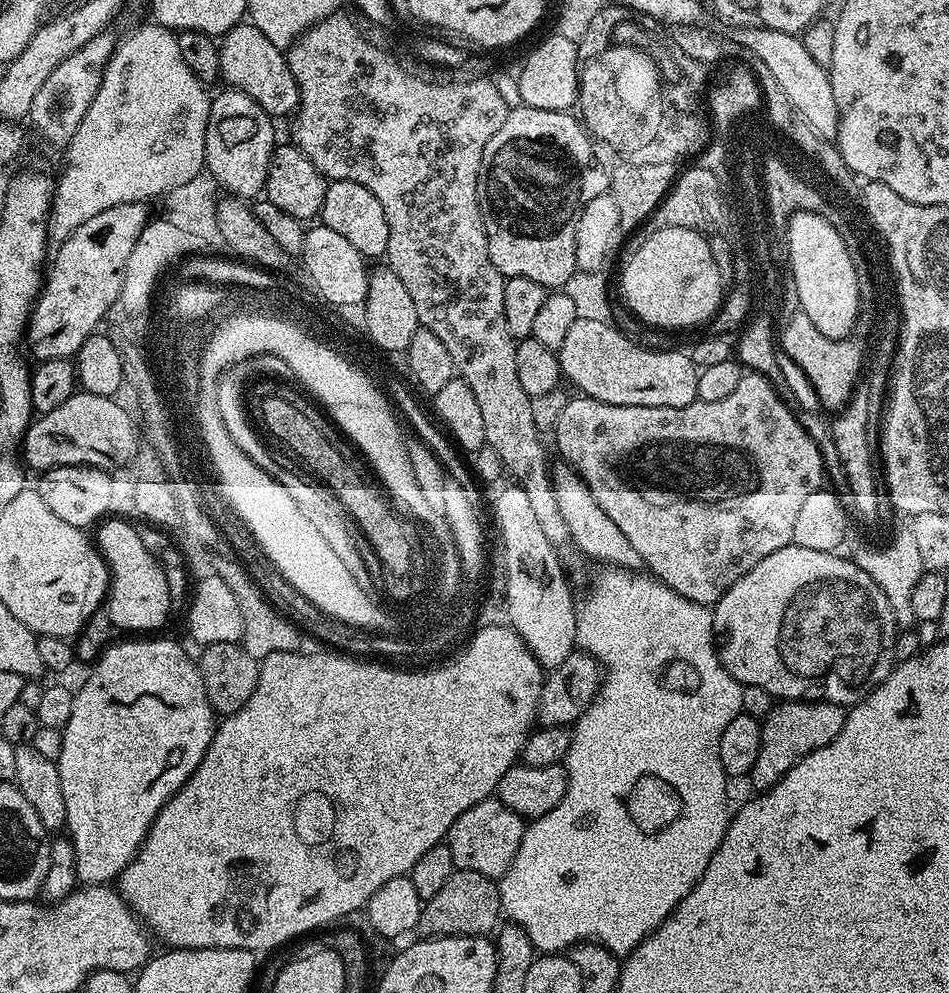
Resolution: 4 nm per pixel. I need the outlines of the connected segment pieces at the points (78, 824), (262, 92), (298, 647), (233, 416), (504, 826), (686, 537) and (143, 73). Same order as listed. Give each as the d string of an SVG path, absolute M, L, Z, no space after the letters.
M128 638L125 644L113 643L104 649L99 660L91 665L92 673L84 680L84 685L74 692L74 711L70 713L70 722L63 728L64 741L62 754L58 761L58 774L62 778L62 795L66 797L67 835L74 846L76 855L76 878L81 885L108 884L115 881L124 867L136 857L136 851L142 846L154 818L162 810L162 806L176 793L184 783L198 770L198 762L206 754L212 741L212 735L218 727L210 702L206 698L206 686L202 682L202 674L197 661L184 653L180 644L172 640L148 640L152 638Z
M241 22L219 37L220 74L225 85L242 90L262 106L267 116L291 117L300 106L300 91L294 74L288 69L285 53L251 22Z
M220 562L215 575L230 586L234 598L238 598L238 610L242 610L242 641L244 649L255 660L262 661L275 652L301 652L302 654L318 654L322 650L319 640L308 636L301 628L296 627L292 621L284 617L272 607L271 602L260 592L260 587L253 582L246 569L233 567L230 563Z
M266 355L252 356L249 360L235 364L229 367L227 372L222 373L218 386L218 408L221 411L222 422L226 426L226 434L230 434L230 438L234 438L238 450L242 454L246 454L246 458L250 458L250 462L254 462L262 470L268 469L272 472L274 479L280 480L288 486L291 497L294 498L294 506L298 506L298 510L302 510L302 518L306 518L306 522L310 522L310 526L314 526L314 530L318 530L318 534L322 534L322 539L333 548L334 554L338 554L338 559L346 565L346 570L350 570L354 582L358 582L358 587L371 593L373 589L370 570L366 570L366 562L362 562L362 558L358 554L358 546L354 546L350 521L338 507L337 501L333 500L325 489L312 489L301 484L295 476L288 475L288 472L284 472L283 468L269 460L267 452L264 452L263 449L265 441L262 439L261 433L259 431L256 433L252 429L251 422L248 421L248 412L244 409L244 383L247 380L256 380L259 376L287 377L288 375L287 366L277 356Z
M489 798L470 806L450 826L446 843L450 854L454 854L454 862L459 870L474 870L474 874L489 876L499 881L510 870L514 862L514 854L518 854L518 846L522 846L522 834L526 827L524 817L514 814L498 798Z
M746 374L742 378L742 382L738 382L738 387L729 394L727 398L722 398L719 402L702 402L695 399L685 408L651 408L650 406L614 406L613 404L603 404L600 400L595 400L583 394L577 395L577 400L572 400L560 413L556 416L556 448L560 451L559 459L565 464L569 464L571 468L579 472L580 477L586 482L586 486L590 486L590 494L594 494L594 499L598 501L598 506L602 506L602 510L606 510L614 526L618 526L618 530L622 530L622 534L626 534L626 539L634 545L634 550L638 550L638 554L642 554L644 559L644 568L655 579L661 580L666 586L670 586L670 590L674 590L678 594L682 594L682 598L690 598L690 602L698 602L699 604L707 604L715 606L722 598L722 594L726 594L726 590L730 590L730 586L734 586L734 582L738 582L738 578L742 578L742 574L746 574L750 570L754 570L754 566L758 566L758 562L762 562L762 558L774 554L774 550L782 550L787 544L792 543L794 538L794 521L798 515L798 509L802 507L802 502L806 502L809 494L817 492L826 480L826 469L824 467L824 459L820 457L818 446L810 438L810 434L804 429L800 423L796 421L796 412L789 405L783 404L778 398L776 391L772 389L772 384L764 376L755 374Z
M147 22L141 28L136 28L125 40L121 39L112 51L112 57L108 59L108 64L104 68L104 77L98 86L98 92L94 94L94 100L90 102L90 108L86 110L86 116L78 126L74 138L68 141L66 151L68 151L68 165L64 168L60 180L55 181L52 194L52 213L48 215L48 239L52 242L59 242L70 238L70 234L82 222L87 222L94 218L94 214L102 214L102 210L110 210L110 206L119 204L134 204L137 202L150 202L154 196L163 197L165 193L174 190L175 187L183 186L196 175L205 171L204 166L204 147L206 146L206 122L210 118L210 99L209 89L203 80L192 73L190 66L182 62L182 54L178 51L176 32L171 28L163 28L155 22Z

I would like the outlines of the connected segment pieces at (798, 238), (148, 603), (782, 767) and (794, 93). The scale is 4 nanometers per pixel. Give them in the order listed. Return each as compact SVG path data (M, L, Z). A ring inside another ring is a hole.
M795 211L788 220L786 245L787 265L792 269L794 286L797 287L799 311L804 312L806 314L806 318L810 318L810 322L814 322L814 326L818 326L818 330L822 330L822 334L826 334L826 338L843 340L852 336L856 326L856 315L859 314L859 294L862 291L862 285L860 285L860 282L862 282L862 280L861 277L856 274L851 255L847 253L846 246L843 244L843 239L839 236L834 226L832 226L826 218L822 218L816 213Z
M108 518L95 529L94 544L104 563L108 565L110 583L106 593L106 615L117 629L129 628L132 634L148 634L151 628L160 628L173 607L168 589L168 574L155 552L146 550L138 538L135 523Z
M785 700L777 703L770 710L768 716L763 717L760 729L762 730L762 750L758 750L758 762L754 762L750 773L750 781L756 787L757 793L773 788L787 772L796 765L806 754L834 742L844 725L845 709L839 704L828 704L824 700Z
M763 26L736 30L738 32L736 44L740 48L749 48L755 59L766 62L770 74L774 74L774 79L782 86L782 90L786 90L786 98L790 98L798 114L802 114L802 118L810 122L810 126L823 140L835 141L840 115L838 106L834 102L834 90L830 86L828 70L827 67L814 61L803 45L801 37Z

